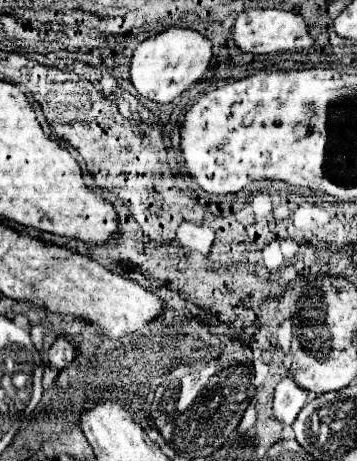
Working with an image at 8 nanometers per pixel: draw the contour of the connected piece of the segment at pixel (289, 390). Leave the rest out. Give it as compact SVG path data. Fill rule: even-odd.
M284 377L276 385L274 403L272 403L272 411L274 411L276 421L280 421L282 425L292 425L296 415L300 413L300 409L306 405L308 397L312 397L312 393L300 391L296 387L296 383L292 383L290 377Z

